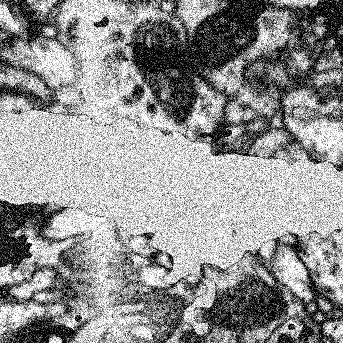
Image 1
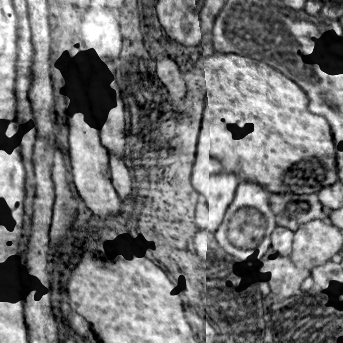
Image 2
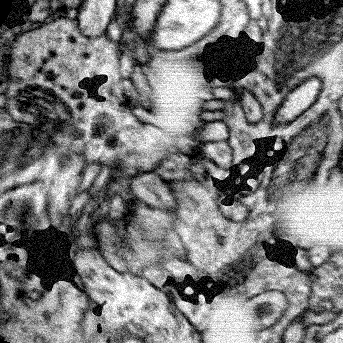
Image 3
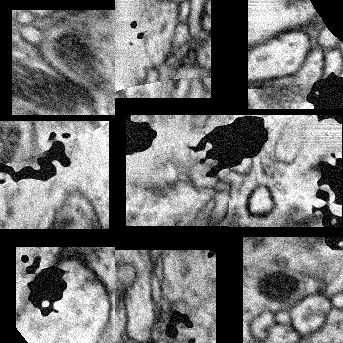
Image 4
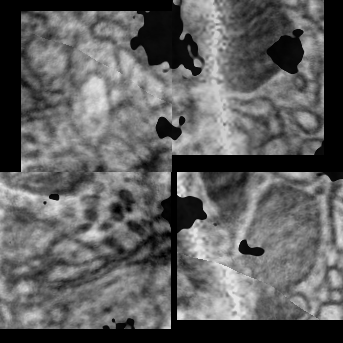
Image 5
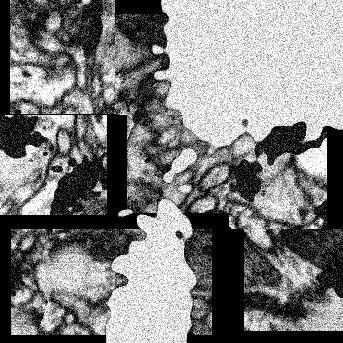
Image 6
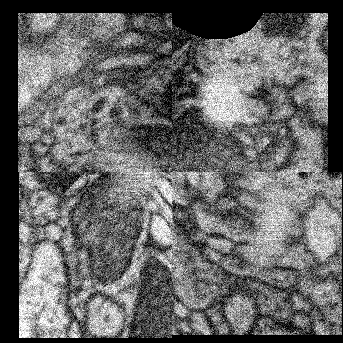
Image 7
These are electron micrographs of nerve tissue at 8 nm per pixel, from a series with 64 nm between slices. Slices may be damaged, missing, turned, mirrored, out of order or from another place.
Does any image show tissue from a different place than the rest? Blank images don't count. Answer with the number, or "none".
2

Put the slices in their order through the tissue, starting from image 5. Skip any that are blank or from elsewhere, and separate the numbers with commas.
5, 7, 6, 1, 3, 4

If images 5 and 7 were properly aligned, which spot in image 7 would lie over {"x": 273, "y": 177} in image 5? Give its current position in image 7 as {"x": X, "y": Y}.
{"x": 117, "y": 293}

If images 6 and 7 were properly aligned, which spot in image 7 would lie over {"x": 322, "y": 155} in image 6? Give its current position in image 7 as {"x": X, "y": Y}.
{"x": 236, "y": 299}

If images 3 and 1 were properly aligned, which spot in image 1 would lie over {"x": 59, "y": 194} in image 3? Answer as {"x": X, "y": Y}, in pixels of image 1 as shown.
{"x": 237, "y": 113}

